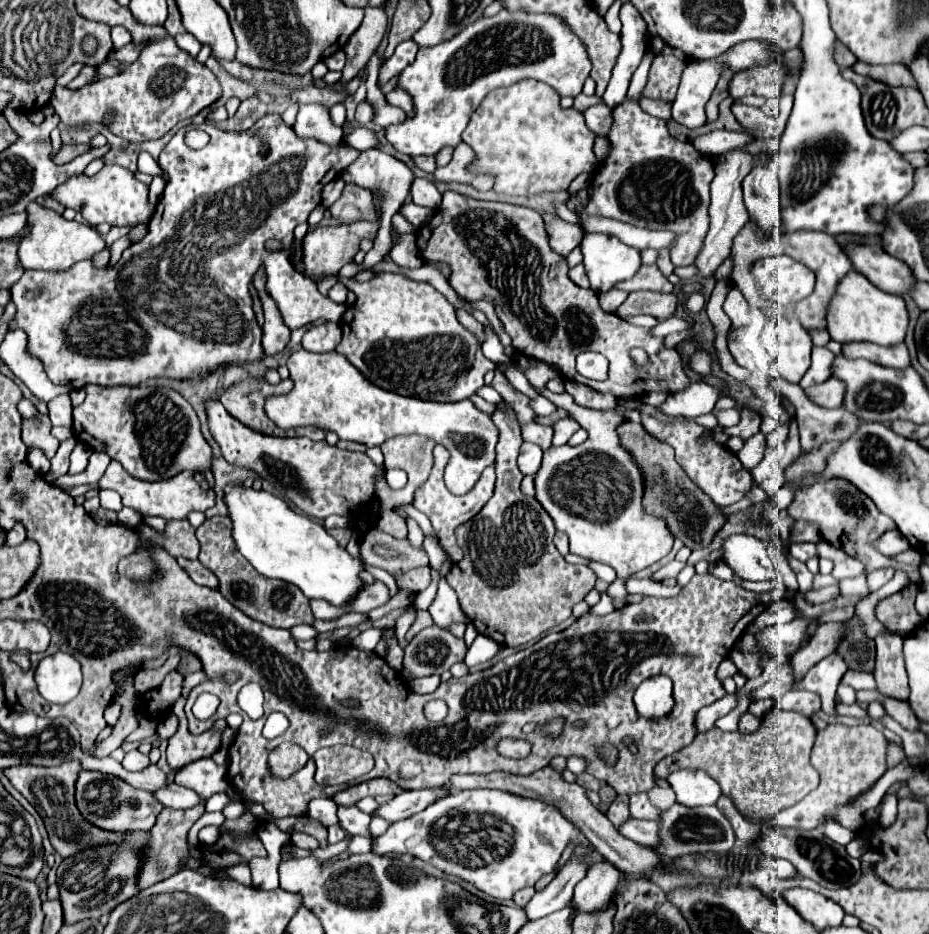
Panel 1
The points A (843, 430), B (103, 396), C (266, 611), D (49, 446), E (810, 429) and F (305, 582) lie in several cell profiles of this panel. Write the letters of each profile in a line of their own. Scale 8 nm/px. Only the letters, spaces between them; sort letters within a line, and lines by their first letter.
A E
B
C
D
F

